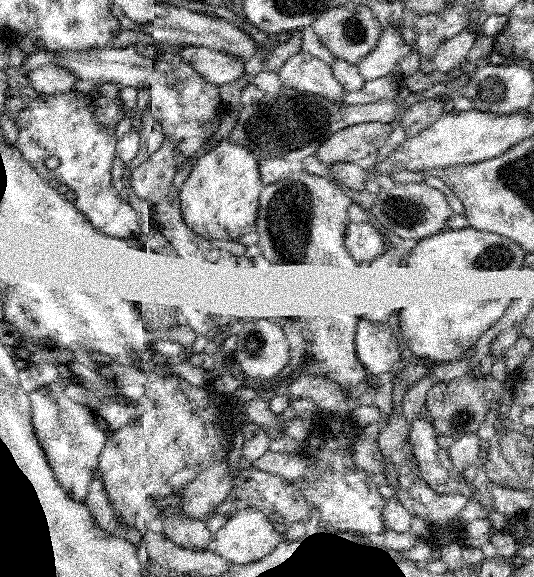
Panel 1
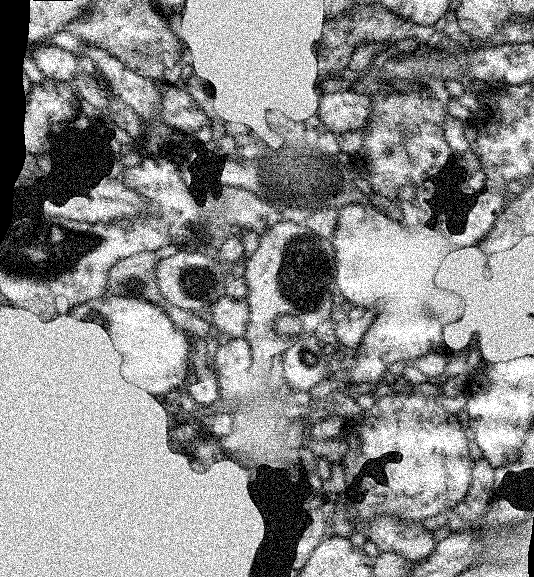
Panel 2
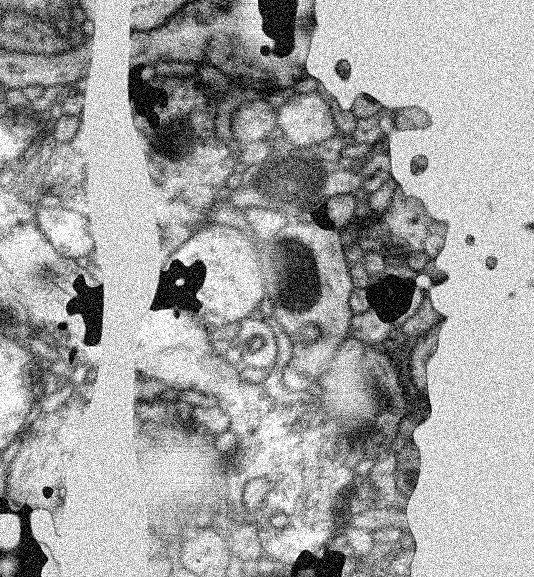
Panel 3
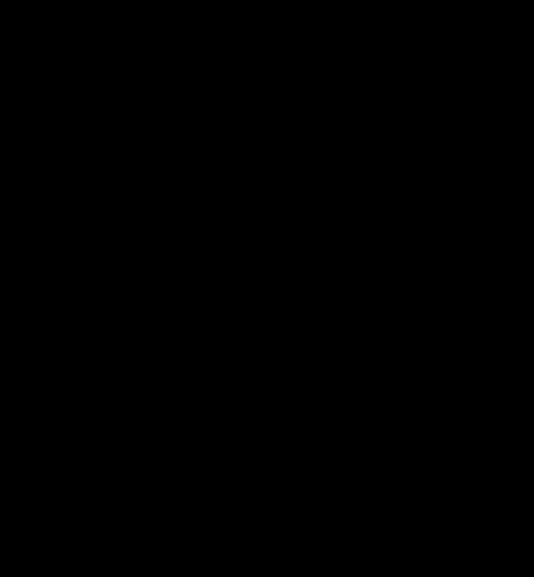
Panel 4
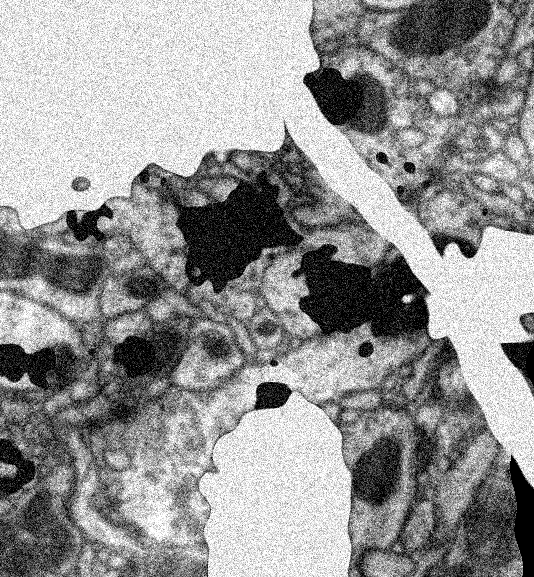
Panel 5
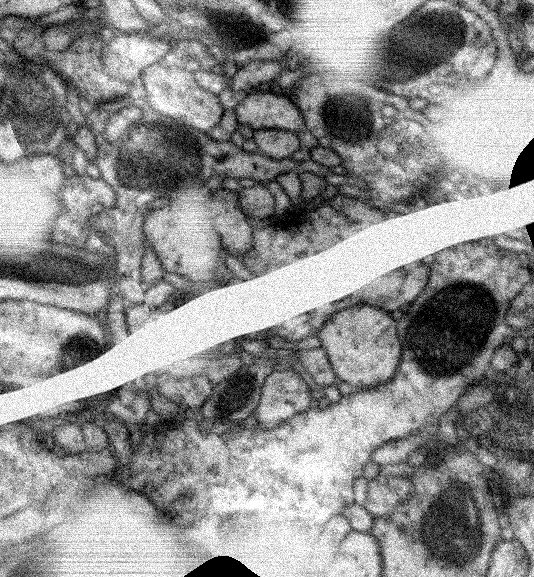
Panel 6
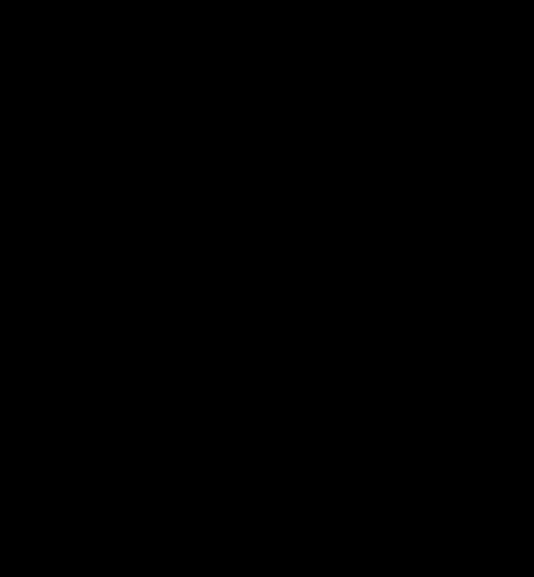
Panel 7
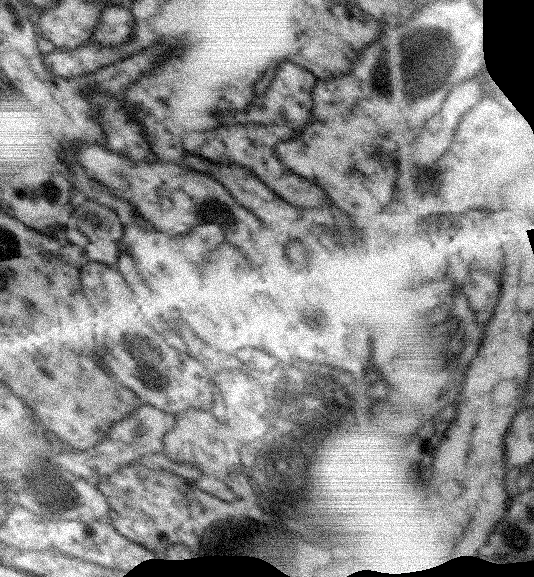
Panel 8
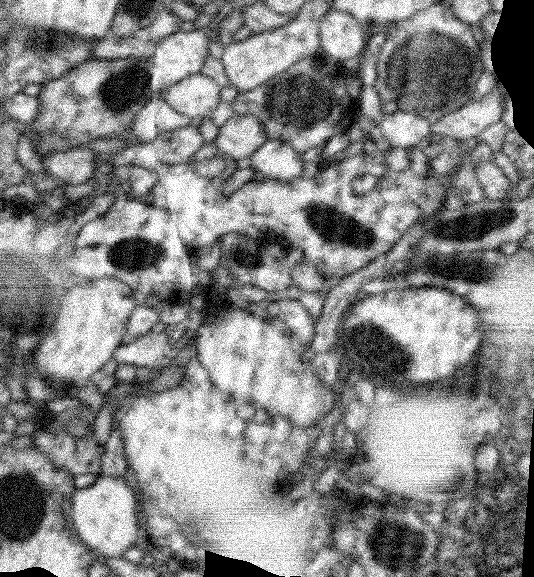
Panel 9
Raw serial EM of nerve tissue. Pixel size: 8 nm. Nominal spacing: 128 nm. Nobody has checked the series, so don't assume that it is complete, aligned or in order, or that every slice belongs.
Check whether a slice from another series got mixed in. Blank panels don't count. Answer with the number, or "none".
8

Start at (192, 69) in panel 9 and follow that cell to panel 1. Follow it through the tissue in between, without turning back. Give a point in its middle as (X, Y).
(304, 74)

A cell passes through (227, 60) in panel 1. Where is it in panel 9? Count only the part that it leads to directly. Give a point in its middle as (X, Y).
(197, 97)

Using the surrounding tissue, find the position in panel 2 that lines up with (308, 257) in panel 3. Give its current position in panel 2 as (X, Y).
(288, 250)

